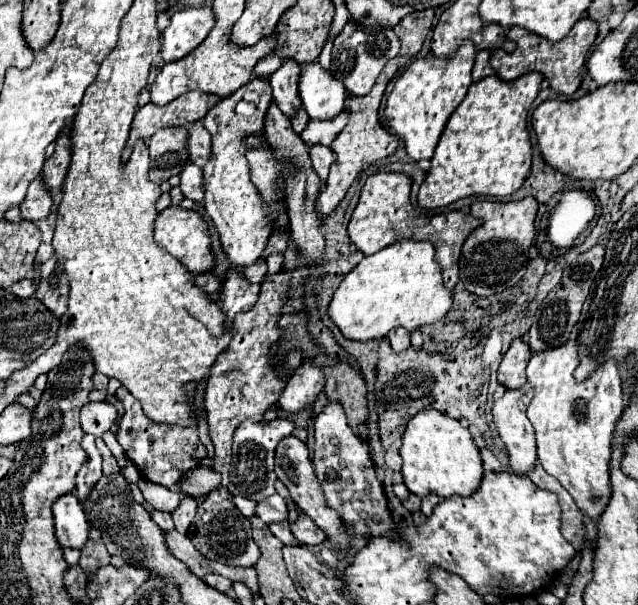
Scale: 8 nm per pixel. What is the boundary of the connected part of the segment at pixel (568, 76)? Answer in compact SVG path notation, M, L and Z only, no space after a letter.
M588 17L578 21L578 25L574 25L574 29L568 33L568 37L562 39L562 41L556 41L556 43L546 41L544 37L538 37L536 33L530 33L522 27L512 27L508 31L508 39L516 41L518 47L512 53L496 49L490 57L490 65L496 71L496 75L504 81L512 81L512 79L520 77L528 71L538 71L548 79L552 89L556 89L558 93L570 97L582 83L580 73L582 73L582 67L586 63L586 55L588 55L592 43L594 43L596 35L598 35L598 23L588 19Z

